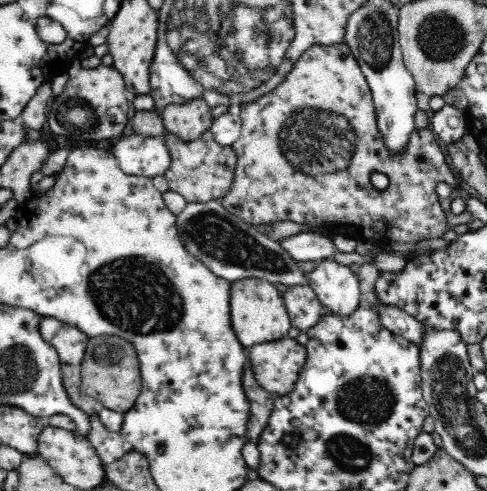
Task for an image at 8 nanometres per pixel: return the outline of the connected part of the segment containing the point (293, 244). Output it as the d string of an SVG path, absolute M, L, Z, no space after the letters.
M300 232L279 241L284 250L290 253L295 261L319 261L332 259L338 254L332 236L324 236L316 232Z

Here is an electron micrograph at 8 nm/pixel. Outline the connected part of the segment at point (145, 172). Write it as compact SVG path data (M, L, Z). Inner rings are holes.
M125 133L110 151L116 158L117 164L122 171L134 176L146 176L150 178L162 176L171 165L171 155L169 154L163 135L152 137L142 134L131 135Z

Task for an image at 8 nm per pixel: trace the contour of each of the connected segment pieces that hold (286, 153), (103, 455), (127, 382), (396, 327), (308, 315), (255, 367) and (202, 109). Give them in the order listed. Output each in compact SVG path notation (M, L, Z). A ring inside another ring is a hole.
M346 43L332 44L332 46L324 46L323 44L314 44L294 62L292 72L286 76L285 80L280 83L276 90L256 98L254 102L246 102L242 104L240 110L241 117L241 134L238 140L232 145L235 154L237 155L237 165L234 172L234 182L230 186L230 190L226 193L224 199L224 207L233 215L236 215L246 223L251 225L272 224L278 220L290 220L290 222L297 222L298 224L310 224L310 226L324 226L332 232L339 232L357 242L372 242L379 245L379 242L386 242L387 240L394 240L402 243L417 243L421 240L433 239L434 237L442 237L448 230L455 226L449 226L446 221L446 212L442 209L440 203L440 196L436 193L436 186L440 182L446 182L452 189L458 188L456 185L456 176L446 163L444 154L432 135L432 130L429 128L420 128L414 130L410 134L408 148L402 157L394 157L386 148L382 140L381 132L377 126L377 115L372 100L372 93L368 87L368 81L362 73L362 69L358 64L350 47ZM374 172L382 172L389 179L389 185L384 190L375 189L370 181L370 176Z
M96 412L88 415L91 416L91 430L86 438L95 448L104 465L113 463L132 450L131 445L124 441L119 432L104 427Z
M98 336L98 338L90 338L80 368L81 390L84 395L98 401L100 406L122 414L132 409L141 392L141 373L136 349L130 341L122 340L120 336Z
M377 300L378 317L382 321L382 325L389 328L392 332L398 333L400 336L406 338L414 344L422 344L424 342L424 328L425 326L407 312L384 304Z
M292 285L282 293L287 313L291 318L291 326L305 332L312 328L325 313L315 290L308 285Z
M288 336L250 348L250 365L261 388L275 396L290 394L307 358L306 347Z
M202 98L184 104L169 104L161 109L160 115L165 132L190 142L210 130L213 121L211 110Z

